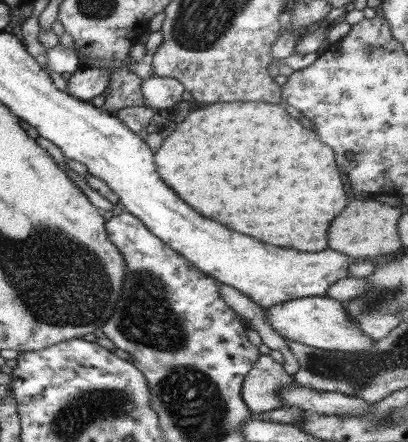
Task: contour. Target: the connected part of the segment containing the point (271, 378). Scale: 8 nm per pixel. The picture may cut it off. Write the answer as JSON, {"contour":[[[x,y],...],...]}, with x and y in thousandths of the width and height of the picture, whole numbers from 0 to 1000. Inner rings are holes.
{"contour":[[[640,801],[596,862],[593,905],[625,941],[696,916],[684,898],[689,878],[725,869],[725,860],[699,842],[691,826],[659,801]]]}

